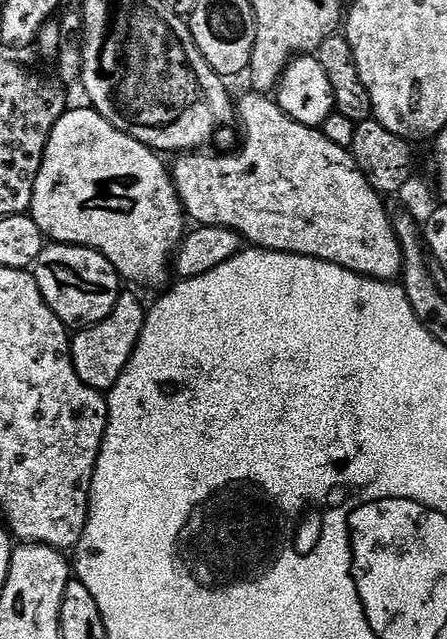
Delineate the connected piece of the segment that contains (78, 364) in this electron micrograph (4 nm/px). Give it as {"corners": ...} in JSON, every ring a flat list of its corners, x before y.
{"corners":[[124,291,119,297,117,306,113,306,104,320,90,326,83,326,79,332,70,337,71,361,81,378,81,382,104,394,110,393,111,387,119,380,123,368,131,361,133,350,141,338,143,324,147,320,145,304,133,293]]}

